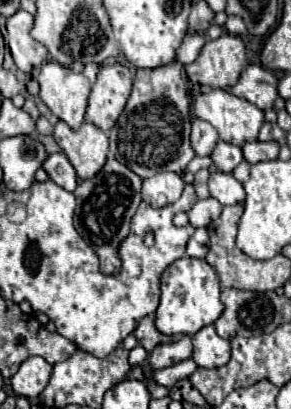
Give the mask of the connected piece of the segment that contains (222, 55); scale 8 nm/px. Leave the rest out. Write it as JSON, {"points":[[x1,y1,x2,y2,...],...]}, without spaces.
{"points":[[224,32,218,40,208,40,198,58,186,66,190,82,210,88,226,88,238,82,246,66,246,46,240,36]]}

